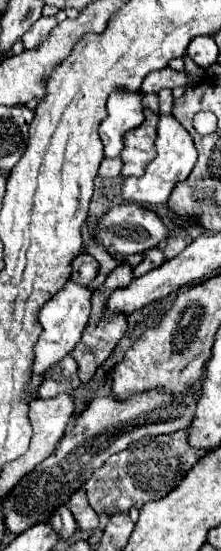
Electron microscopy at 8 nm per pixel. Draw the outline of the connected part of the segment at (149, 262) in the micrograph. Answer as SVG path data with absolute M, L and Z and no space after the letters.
M156 247L156 249L152 249L152 251L144 251L144 253L142 253L142 263L140 263L138 267L134 267L134 277L140 277L140 275L148 273L150 269L162 265L164 261L166 261L166 259L164 259L160 247Z

